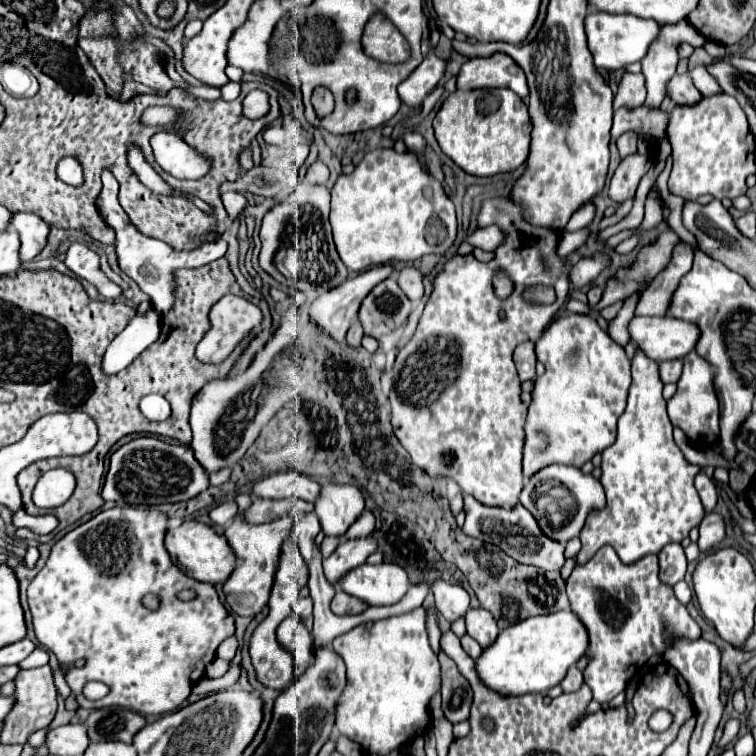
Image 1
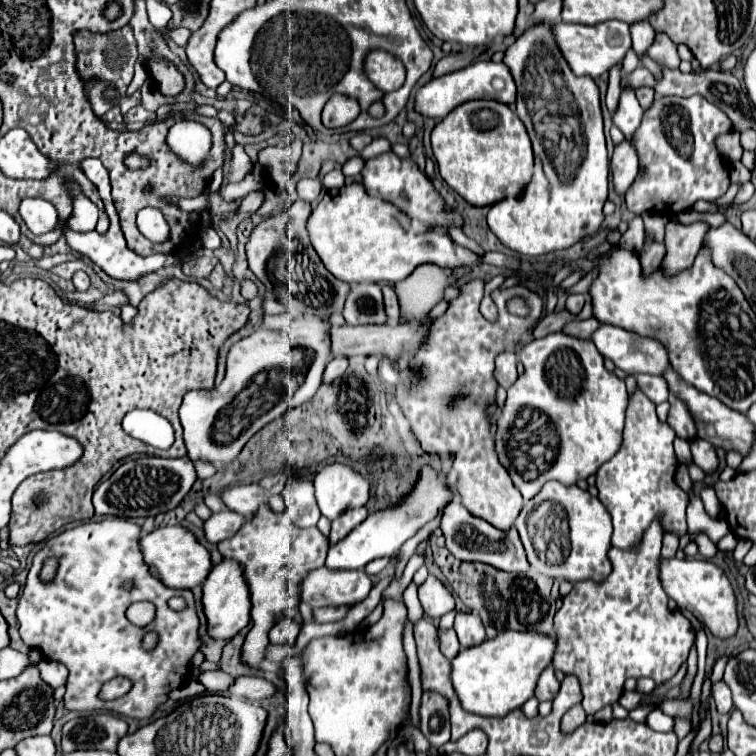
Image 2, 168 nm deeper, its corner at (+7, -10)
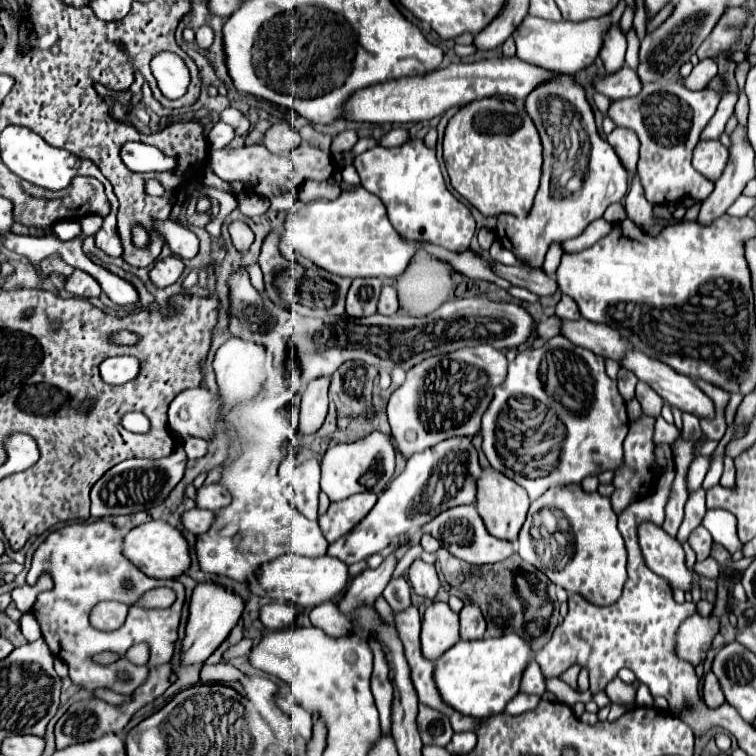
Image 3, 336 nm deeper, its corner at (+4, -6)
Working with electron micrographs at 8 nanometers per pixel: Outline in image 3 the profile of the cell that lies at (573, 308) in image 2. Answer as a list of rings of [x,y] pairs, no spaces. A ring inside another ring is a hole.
[[[562,294],[562,298],[560,298],[560,302],[558,302],[558,306],[556,306],[556,314],[558,314],[560,318],[566,318],[566,320],[580,320],[580,318],[582,318],[576,300],[572,300],[572,298],[566,296],[566,294]]]

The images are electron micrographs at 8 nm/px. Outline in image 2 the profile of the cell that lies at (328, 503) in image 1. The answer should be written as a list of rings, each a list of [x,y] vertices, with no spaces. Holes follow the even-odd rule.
[[[327,464],[315,474],[315,498],[323,516],[335,520],[349,508],[365,506],[369,482],[349,464]]]

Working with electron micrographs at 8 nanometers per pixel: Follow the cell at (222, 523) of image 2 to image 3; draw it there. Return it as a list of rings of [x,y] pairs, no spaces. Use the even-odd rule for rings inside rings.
[[[194,508],[182,514],[182,524],[198,536],[206,534],[214,524],[214,520],[216,520],[216,514],[212,510],[202,510],[202,508]]]

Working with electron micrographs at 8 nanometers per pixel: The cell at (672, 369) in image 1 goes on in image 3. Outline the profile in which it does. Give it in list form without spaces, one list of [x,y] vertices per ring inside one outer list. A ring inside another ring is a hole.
[[[638,382],[636,384],[636,398],[640,400],[644,414],[648,414],[652,418],[658,418],[660,416],[660,410],[664,406],[664,400],[646,382]]]

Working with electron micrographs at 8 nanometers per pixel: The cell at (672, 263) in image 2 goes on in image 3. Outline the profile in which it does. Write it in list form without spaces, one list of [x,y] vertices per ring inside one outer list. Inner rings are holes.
[[[738,126],[732,134],[732,148],[730,148],[730,162],[724,174],[716,180],[714,192],[702,202],[698,224],[708,226],[734,204],[734,200],[742,194],[748,180],[754,178],[754,152],[744,144],[744,132]]]

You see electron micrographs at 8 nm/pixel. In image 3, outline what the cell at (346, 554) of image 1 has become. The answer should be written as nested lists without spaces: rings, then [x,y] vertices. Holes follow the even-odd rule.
[[[450,438],[448,442],[440,442],[432,450],[424,450],[414,454],[404,472],[394,478],[386,490],[378,496],[376,506],[370,510],[364,522],[356,524],[352,532],[344,538],[338,538],[328,546],[328,554],[336,556],[346,564],[356,564],[360,560],[370,558],[376,552],[382,552],[390,544],[396,542],[398,536],[418,530],[440,512],[458,506],[472,504],[476,498],[476,478],[480,476],[478,454],[470,444],[470,438]]]

